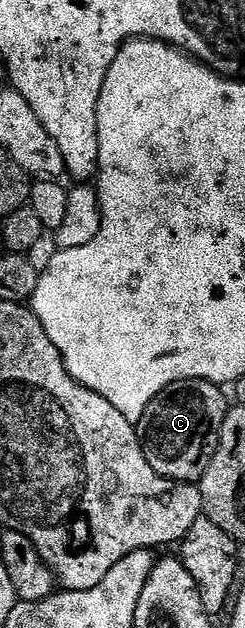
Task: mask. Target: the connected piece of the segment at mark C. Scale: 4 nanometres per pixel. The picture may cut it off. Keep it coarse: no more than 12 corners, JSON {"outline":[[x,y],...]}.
{"outline":[[191,380],[141,425],[144,458],[177,484],[201,481],[228,396]]}

